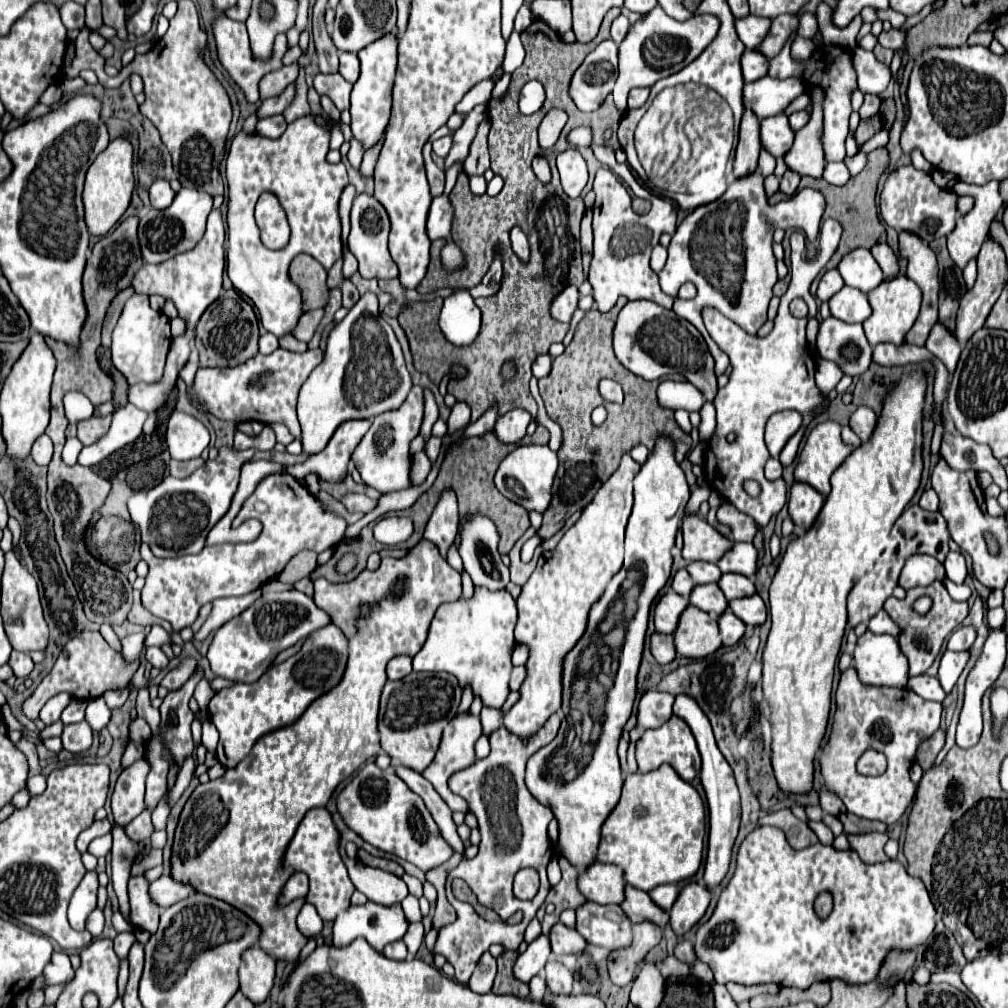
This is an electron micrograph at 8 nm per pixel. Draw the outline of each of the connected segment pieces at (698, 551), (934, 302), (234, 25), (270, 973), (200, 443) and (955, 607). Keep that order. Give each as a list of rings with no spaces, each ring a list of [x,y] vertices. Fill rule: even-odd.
[[[696,514],[684,518],[682,536],[684,536],[682,558],[686,562],[694,562],[694,560],[716,562],[732,546],[732,540],[724,538],[704,518]]]
[[[902,232],[900,234],[900,248],[898,248],[898,254],[902,260],[906,260],[906,276],[910,280],[914,280],[920,290],[922,290],[922,308],[920,308],[920,314],[914,322],[914,326],[908,330],[908,334],[904,336],[904,340],[908,344],[916,344],[916,346],[924,346],[926,344],[926,338],[932,330],[932,326],[936,324],[938,320],[938,290],[940,290],[940,278],[938,278],[938,266],[936,266],[936,254],[916,236],[916,234],[910,234],[910,232]]]
[[[220,14],[214,22],[212,22],[212,32],[214,32],[214,42],[216,42],[216,52],[218,52],[218,60],[224,66],[224,70],[230,74],[230,78],[242,88],[246,102],[254,104],[258,102],[258,82],[262,80],[264,74],[282,68],[282,56],[288,50],[286,46],[286,34],[278,34],[274,40],[274,48],[272,48],[272,56],[268,60],[260,60],[254,58],[252,50],[250,50],[250,42],[248,42],[248,34],[246,34],[246,26],[226,18],[224,14]]]
[[[252,946],[242,952],[242,962],[238,968],[240,992],[248,996],[254,1004],[260,1004],[268,998],[274,986],[276,962],[260,946]]]
[[[172,410],[166,426],[166,446],[172,458],[192,460],[198,458],[210,442],[206,426],[184,412]]]
[[[936,580],[936,584],[930,584],[930,586],[924,586],[924,588],[910,588],[906,592],[906,598],[904,600],[898,600],[898,598],[888,598],[884,602],[884,610],[890,614],[890,618],[900,626],[900,636],[898,636],[898,644],[900,644],[900,650],[904,652],[904,656],[908,658],[908,676],[918,676],[918,674],[924,674],[934,658],[938,656],[940,652],[940,646],[944,642],[944,638],[948,634],[952,634],[954,628],[960,626],[960,622],[968,616],[968,602],[956,602],[950,598],[948,590],[944,588],[942,582]],[[922,594],[928,594],[934,604],[932,604],[932,610],[926,614],[926,616],[920,616],[912,610],[910,602],[916,598],[916,596],[922,596]]]

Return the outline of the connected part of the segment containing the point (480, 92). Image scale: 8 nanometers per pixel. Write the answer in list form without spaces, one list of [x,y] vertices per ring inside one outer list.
[[[482,80],[480,84],[474,84],[474,88],[470,88],[470,92],[456,106],[456,112],[458,114],[468,114],[474,106],[488,104],[490,94],[492,94],[492,88],[494,88],[494,82],[492,80]]]

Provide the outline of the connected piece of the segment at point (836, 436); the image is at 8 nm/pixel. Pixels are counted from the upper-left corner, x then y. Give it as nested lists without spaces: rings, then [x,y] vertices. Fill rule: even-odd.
[[[824,420],[808,434],[808,440],[798,456],[794,478],[828,496],[830,476],[850,452],[852,448],[846,446],[840,438],[840,424]]]

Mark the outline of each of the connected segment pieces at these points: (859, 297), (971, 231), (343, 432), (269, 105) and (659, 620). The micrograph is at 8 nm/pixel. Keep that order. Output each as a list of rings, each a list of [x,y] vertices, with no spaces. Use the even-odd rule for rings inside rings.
[[[844,286],[840,292],[836,292],[828,300],[828,304],[830,304],[830,314],[834,318],[840,318],[842,322],[862,322],[872,314],[866,294],[850,286]]]
[[[958,182],[954,192],[974,198],[974,208],[960,216],[956,228],[948,234],[948,252],[956,266],[964,268],[970,258],[978,256],[982,244],[988,238],[988,226],[994,214],[1000,210],[1000,194],[998,182],[988,182],[984,186]]]
[[[348,420],[340,426],[340,430],[334,432],[328,448],[324,452],[318,452],[316,456],[310,456],[304,464],[288,466],[286,472],[292,476],[304,476],[308,472],[316,472],[322,480],[338,482],[346,476],[348,460],[352,456],[352,450],[362,440],[362,436],[368,432],[370,420]]]
[[[290,84],[284,94],[280,94],[278,98],[268,98],[262,102],[262,106],[256,110],[256,116],[258,120],[266,118],[266,116],[274,116],[274,114],[282,114],[282,110],[292,102],[294,98],[294,84]]]
[[[668,590],[656,604],[654,608],[654,626],[656,626],[656,632],[662,632],[662,634],[672,634],[676,624],[678,624],[678,618],[682,614],[682,610],[688,606],[690,602],[686,598],[682,598],[680,594]]]

